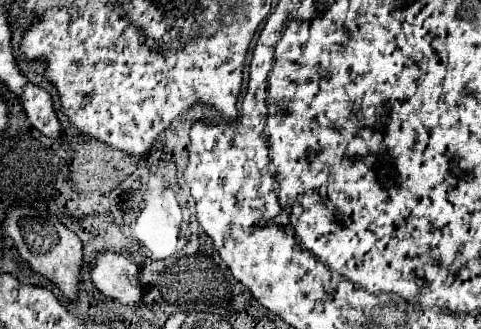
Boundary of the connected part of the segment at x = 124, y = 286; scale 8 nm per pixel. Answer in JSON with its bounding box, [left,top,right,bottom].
[90,250,142,306]

